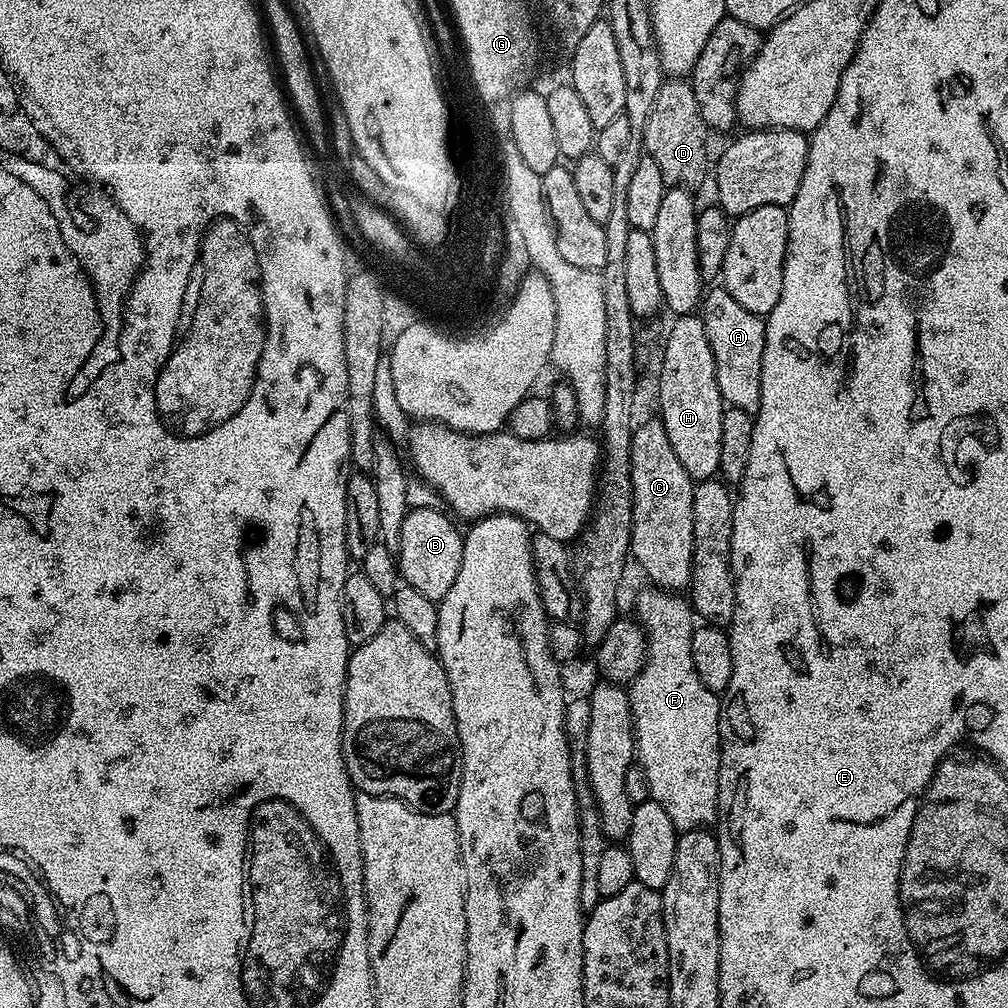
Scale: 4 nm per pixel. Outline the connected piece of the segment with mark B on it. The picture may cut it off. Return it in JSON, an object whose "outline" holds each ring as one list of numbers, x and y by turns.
{"outline":[[439,507,414,508,405,516,401,528,401,548,398,555,398,571,403,583,414,586,426,598,441,601,458,578,458,566,462,566,464,537,456,529,451,515,443,516]]}

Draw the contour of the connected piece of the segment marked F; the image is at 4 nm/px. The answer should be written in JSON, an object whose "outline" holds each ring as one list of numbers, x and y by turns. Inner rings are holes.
{"outline":[[655,586,636,600,635,619,644,629,648,639,648,657,642,670,632,679,627,689,632,711,632,725,636,735,635,763,646,774,648,794,658,802,670,822,674,822,677,833,695,828,707,829,717,823,718,774,720,773,720,705,721,697,702,686,698,670,694,670,694,658,690,658,690,638,694,627,691,603,674,592,666,592]]}

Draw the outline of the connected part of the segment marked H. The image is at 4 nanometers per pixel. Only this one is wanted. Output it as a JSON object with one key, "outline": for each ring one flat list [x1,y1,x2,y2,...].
{"outline":[[689,314,687,316,677,316,671,321,673,324,668,328,668,337,664,340,664,357,660,360,660,412,659,419,664,421,666,434,670,434,670,446,674,446,674,454,678,454,678,462,686,466,686,474,692,476,693,481,713,479,720,471,720,459,722,458,722,414,726,407,724,399,720,397,718,390,718,378,714,370,714,350,710,350,710,338,706,338,706,326,699,315]]}

